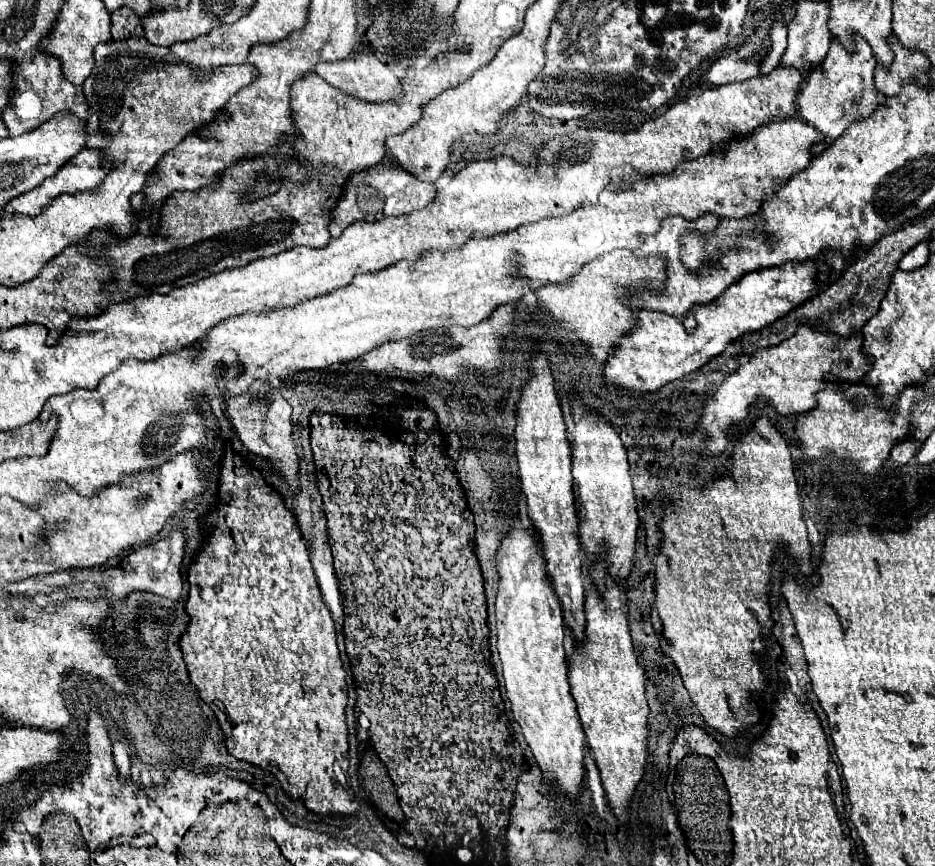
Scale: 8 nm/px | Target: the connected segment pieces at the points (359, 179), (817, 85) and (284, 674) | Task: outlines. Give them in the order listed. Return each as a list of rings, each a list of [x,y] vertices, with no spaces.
[[[388,156],[368,172],[356,172],[348,178],[344,192],[338,200],[338,206],[330,214],[330,236],[338,238],[344,228],[358,220],[376,222],[380,216],[402,216],[402,212],[410,212],[414,208],[424,208],[434,200],[434,184],[422,184],[406,170],[398,168]]]
[[[856,40],[856,52],[854,56],[848,56],[840,44],[832,42],[828,56],[822,64],[818,64],[812,74],[808,76],[808,86],[800,94],[796,94],[796,112],[794,118],[812,124],[824,140],[812,146],[812,156],[818,156],[824,152],[852,122],[862,120],[866,114],[870,114],[878,106],[876,86],[874,86],[874,66],[876,60],[872,60],[872,50],[864,40]]]
[[[226,450],[222,458],[222,470],[220,470],[220,484],[218,484],[218,496],[220,506],[212,508],[212,512],[206,516],[212,524],[212,534],[208,536],[208,542],[204,550],[196,556],[188,582],[190,582],[190,594],[186,602],[186,612],[190,616],[188,632],[180,640],[180,648],[184,654],[184,662],[188,666],[188,674],[192,684],[198,688],[198,694],[202,702],[206,702],[214,714],[216,720],[224,732],[224,742],[228,752],[236,760],[250,762],[270,774],[274,774],[284,788],[284,792],[292,800],[304,802],[304,806],[318,814],[318,816],[356,816],[358,814],[358,802],[354,798],[354,792],[348,784],[348,730],[346,730],[346,702],[348,702],[348,690],[346,690],[346,672],[342,668],[342,660],[336,648],[336,632],[334,622],[328,612],[328,608],[322,602],[322,594],[318,592],[318,582],[314,576],[314,568],[310,564],[310,556],[306,550],[306,544],[300,536],[300,530],[296,526],[296,518],[286,510],[284,500],[264,482],[262,474],[252,468],[242,456],[234,454],[232,450]]]

